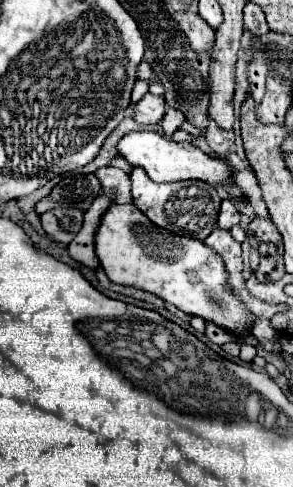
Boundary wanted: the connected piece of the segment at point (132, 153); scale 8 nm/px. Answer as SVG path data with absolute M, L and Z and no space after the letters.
M137 131L137 133L129 133L125 135L119 145L117 145L121 157L125 157L133 167L143 167L147 171L147 175L157 181L157 183L167 183L167 181L183 181L183 179L197 179L197 181L205 181L213 187L221 185L225 187L227 195L239 201L249 199L249 195L237 187L237 183L233 181L233 173L231 167L217 157L211 157L207 153L203 153L199 147L191 145L191 143L175 143L169 137L157 135L155 131Z

